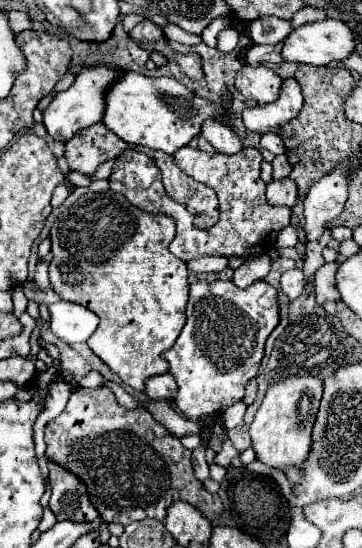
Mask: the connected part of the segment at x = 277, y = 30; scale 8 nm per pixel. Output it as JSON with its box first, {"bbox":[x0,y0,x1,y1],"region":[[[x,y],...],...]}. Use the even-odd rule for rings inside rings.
{"bbox":[248,17,292,45],"region":[[[260,17],[248,25],[248,35],[254,43],[274,45],[282,41],[288,31],[292,31],[292,23],[280,17]]]}

